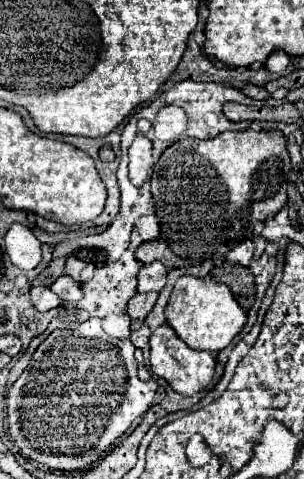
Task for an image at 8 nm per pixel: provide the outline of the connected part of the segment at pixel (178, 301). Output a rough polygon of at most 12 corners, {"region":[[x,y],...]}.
{"region":[[176,281],[168,325],[188,347],[218,353],[248,321],[228,285]]}

